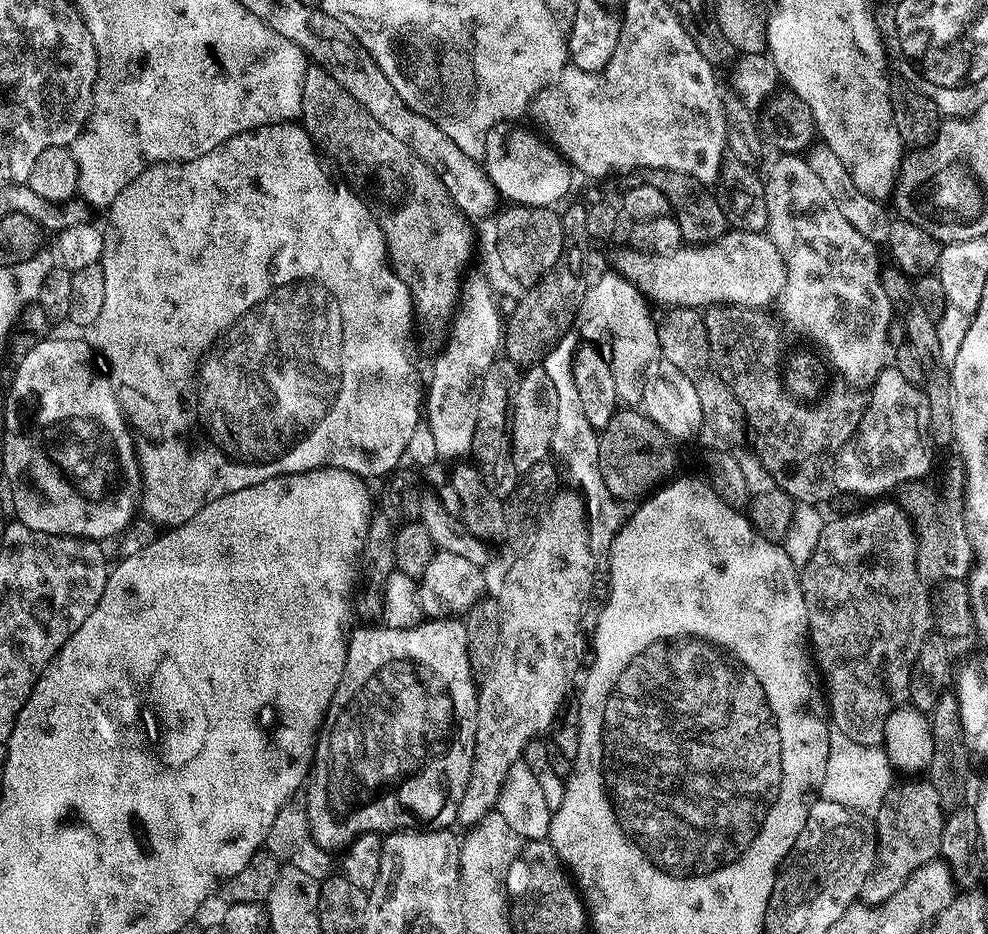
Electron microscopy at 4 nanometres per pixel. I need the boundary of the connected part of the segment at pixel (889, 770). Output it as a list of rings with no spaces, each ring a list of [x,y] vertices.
[[[833,727],[828,734],[827,759],[819,795],[830,802],[853,808],[855,812],[875,814],[894,783],[892,762],[883,747],[862,746],[862,742],[854,742],[854,738],[850,738],[842,729]]]

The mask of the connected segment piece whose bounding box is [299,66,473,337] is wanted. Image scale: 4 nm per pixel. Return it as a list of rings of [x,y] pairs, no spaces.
[[[315,66],[309,67],[302,82],[302,106],[300,107],[299,119],[302,127],[311,134],[312,141],[317,149],[329,161],[340,167],[343,183],[347,184],[357,196],[363,200],[364,205],[372,211],[372,216],[378,222],[382,234],[386,238],[388,258],[392,261],[392,268],[406,282],[406,290],[410,290],[414,320],[428,336],[443,337],[449,331],[450,321],[457,311],[458,301],[462,295],[462,279],[460,275],[472,256],[472,228],[467,216],[457,208],[444,183],[436,177],[436,172],[406,142],[394,138],[390,130],[378,126],[374,118],[326,70]]]

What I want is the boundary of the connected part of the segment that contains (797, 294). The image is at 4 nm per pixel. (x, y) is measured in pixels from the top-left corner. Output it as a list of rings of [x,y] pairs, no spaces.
[[[803,155],[778,157],[768,176],[766,172],[764,193],[768,211],[766,235],[777,247],[788,268],[788,283],[774,301],[775,315],[793,333],[801,332],[813,340],[813,345],[821,344],[827,363],[843,383],[857,390],[871,386],[877,374],[889,363],[888,331],[894,318],[894,305],[890,298],[886,298],[886,290],[882,286],[882,264],[876,261],[877,245],[854,230]]]

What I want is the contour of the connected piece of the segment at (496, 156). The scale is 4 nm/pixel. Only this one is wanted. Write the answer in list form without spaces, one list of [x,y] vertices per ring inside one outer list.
[[[505,122],[491,128],[486,138],[486,150],[482,167],[487,172],[490,182],[494,182],[497,191],[505,198],[511,200],[512,204],[529,204],[535,208],[547,208],[559,205],[559,200],[572,188],[572,176],[574,169],[547,139],[535,136],[524,128],[519,128],[519,123]]]

